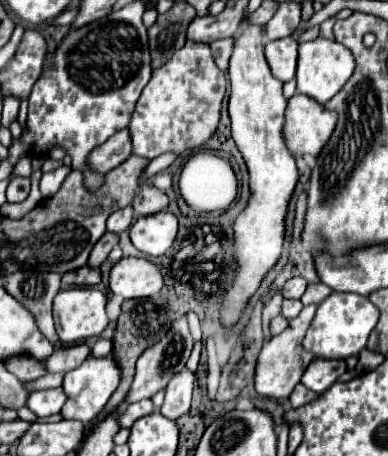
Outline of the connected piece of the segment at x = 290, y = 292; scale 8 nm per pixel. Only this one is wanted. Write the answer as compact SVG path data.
M291 278L283 286L283 298L301 298L307 288L305 278Z

